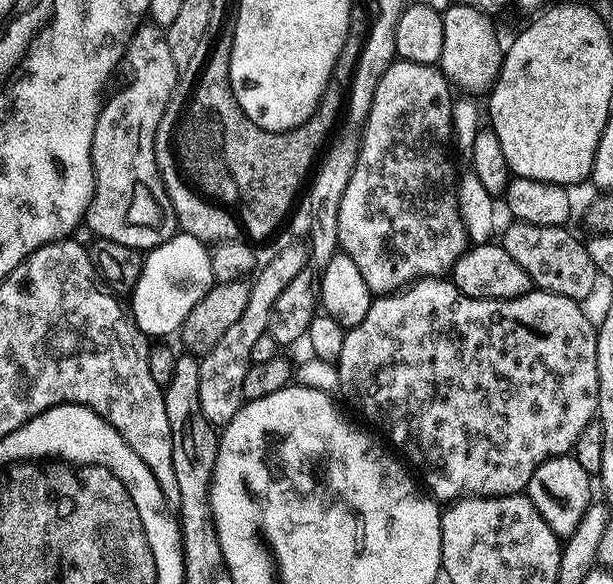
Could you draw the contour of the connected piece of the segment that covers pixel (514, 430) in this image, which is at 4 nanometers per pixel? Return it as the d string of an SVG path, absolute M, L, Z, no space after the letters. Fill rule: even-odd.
M449 278L418 280L400 292L377 296L371 310L367 310L367 318L363 318L359 326L346 331L343 338L343 354L339 354L335 362L341 383L340 395L345 395L375 427L382 428L389 435L388 443L414 469L417 467L421 471L420 479L424 487L438 501L456 502L474 496L515 496L524 493L531 482L531 474L535 474L535 470L539 470L543 462L572 453L575 438L579 438L583 426L594 423L597 416L597 330L594 321L589 321L588 314L581 308L584 307L578 301L554 292L534 290L525 296L510 300L480 300L460 292Z

